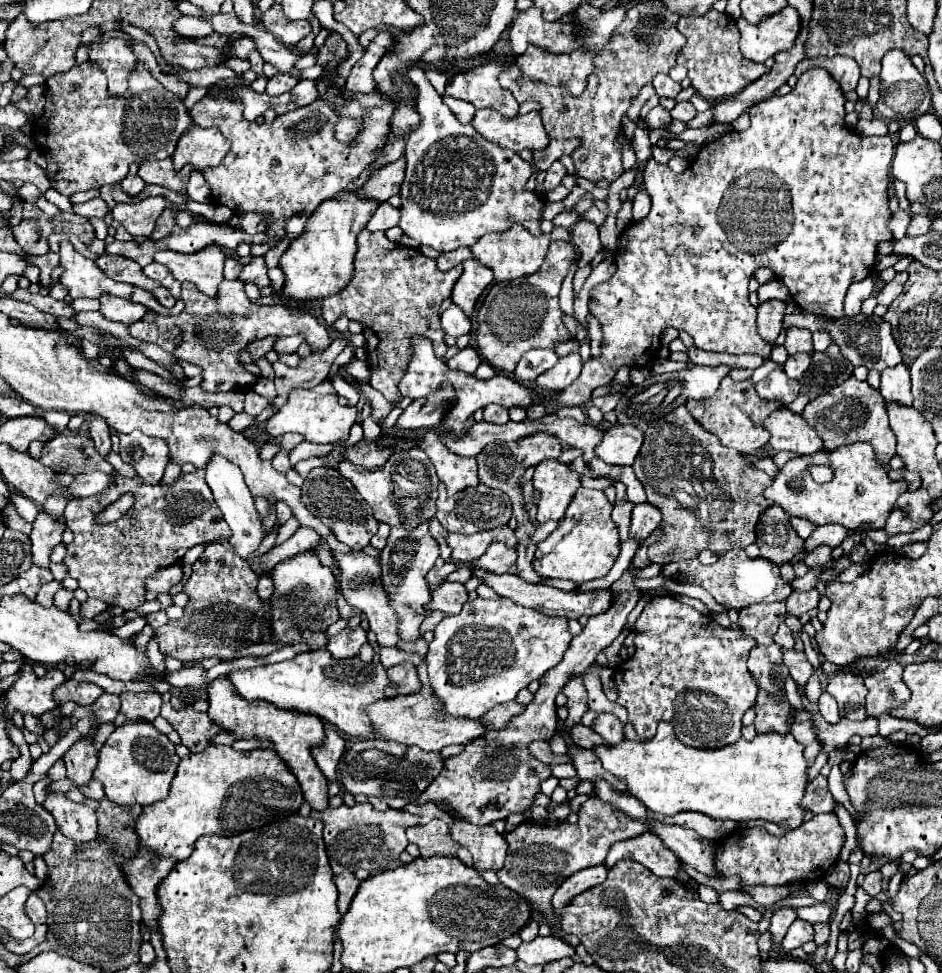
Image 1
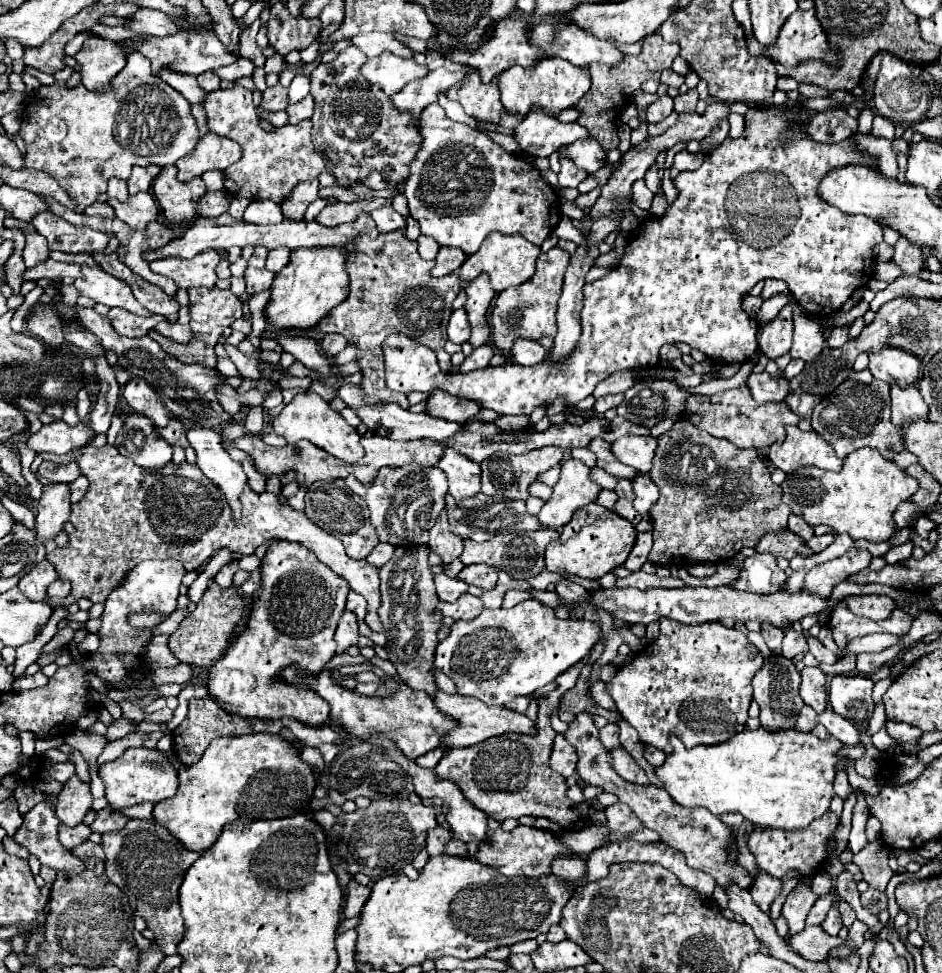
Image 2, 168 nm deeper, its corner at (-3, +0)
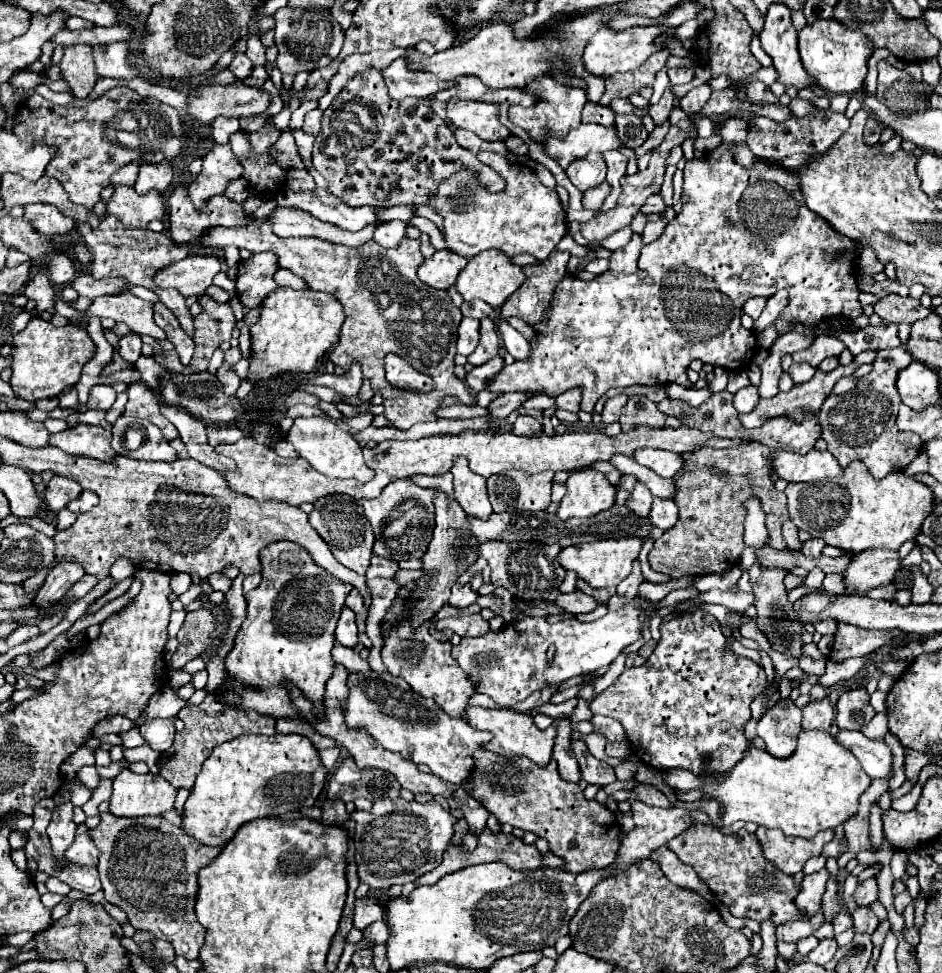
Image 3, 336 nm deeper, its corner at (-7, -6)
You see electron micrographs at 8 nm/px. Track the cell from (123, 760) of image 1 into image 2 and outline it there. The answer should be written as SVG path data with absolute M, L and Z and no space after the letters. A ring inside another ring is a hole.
M127 748L117 760L99 766L99 778L105 782L105 798L111 808L127 808L141 802L161 802L177 794L179 778L175 778L175 768L169 766L167 758L157 750L147 748Z

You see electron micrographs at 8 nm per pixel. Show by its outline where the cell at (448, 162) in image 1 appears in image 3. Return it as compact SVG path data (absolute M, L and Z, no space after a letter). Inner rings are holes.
M479 152L477 158L501 174L505 188L501 192L489 192L477 176L465 168L441 180L437 194L429 196L429 206L443 216L443 240L447 248L465 258L497 248L509 256L531 254L537 260L545 260L557 242L567 234L565 210L557 192L545 188L537 174L525 164L509 162L495 152Z

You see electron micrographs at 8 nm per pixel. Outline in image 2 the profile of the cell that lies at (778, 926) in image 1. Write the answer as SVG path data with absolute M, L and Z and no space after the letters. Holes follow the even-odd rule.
M801 878L797 888L787 896L781 912L787 918L791 936L805 928L805 918L811 906L815 904L815 900L817 900L817 894L811 892L811 878Z

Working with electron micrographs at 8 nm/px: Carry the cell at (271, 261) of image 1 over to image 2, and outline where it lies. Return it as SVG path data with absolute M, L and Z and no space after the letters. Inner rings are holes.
M277 248L277 250L271 250L269 252L269 256L267 256L267 268L271 272L277 274L287 264L289 264L289 250L287 248Z

